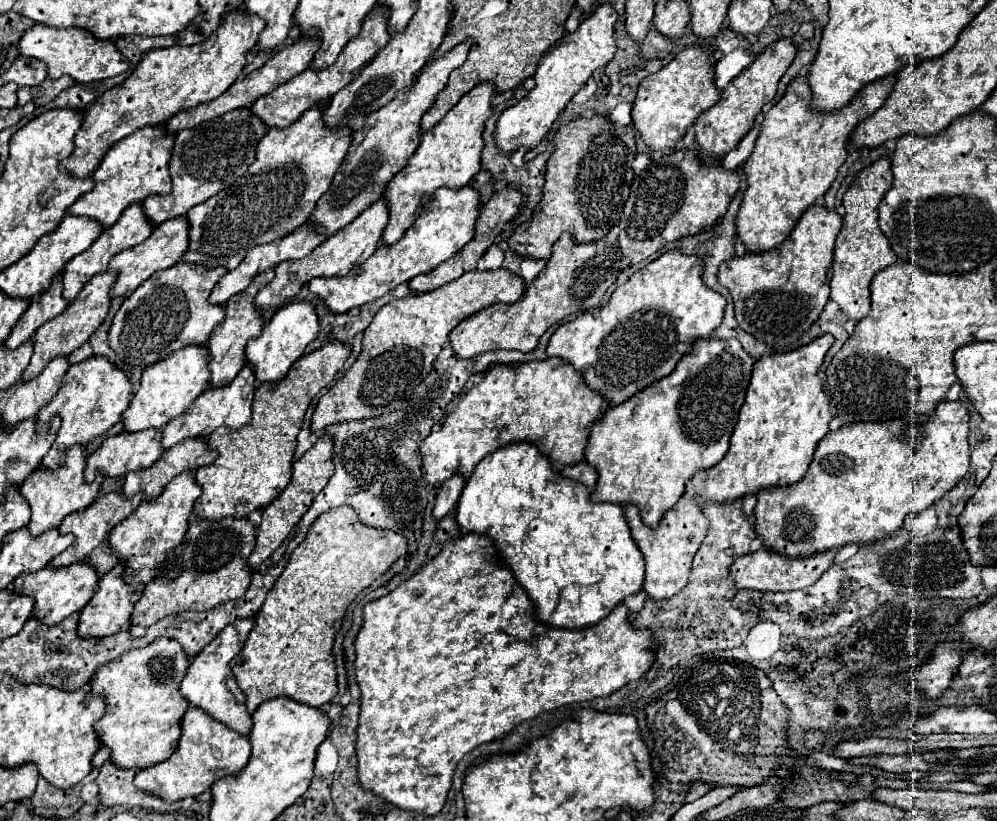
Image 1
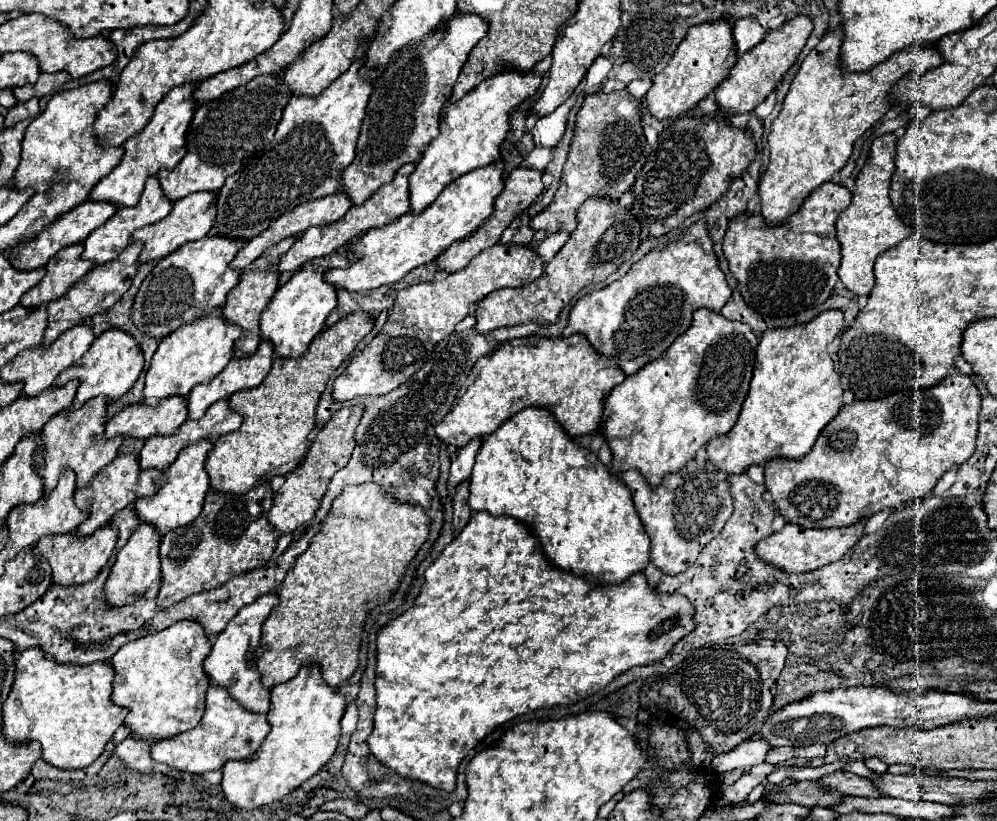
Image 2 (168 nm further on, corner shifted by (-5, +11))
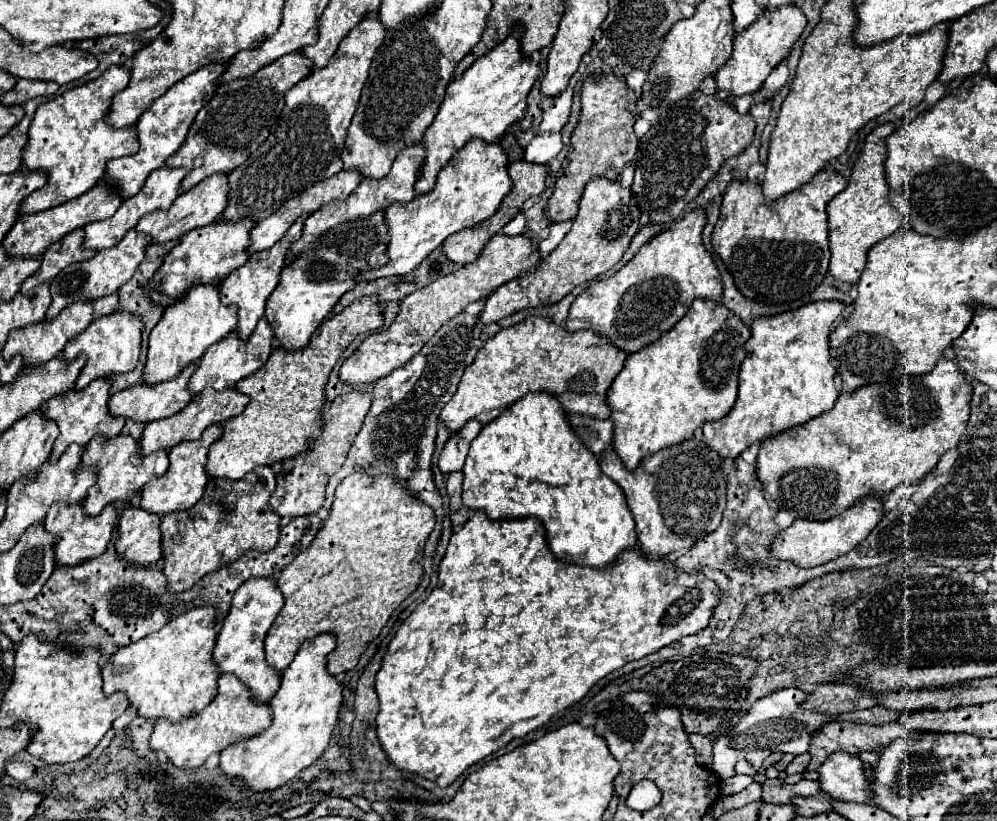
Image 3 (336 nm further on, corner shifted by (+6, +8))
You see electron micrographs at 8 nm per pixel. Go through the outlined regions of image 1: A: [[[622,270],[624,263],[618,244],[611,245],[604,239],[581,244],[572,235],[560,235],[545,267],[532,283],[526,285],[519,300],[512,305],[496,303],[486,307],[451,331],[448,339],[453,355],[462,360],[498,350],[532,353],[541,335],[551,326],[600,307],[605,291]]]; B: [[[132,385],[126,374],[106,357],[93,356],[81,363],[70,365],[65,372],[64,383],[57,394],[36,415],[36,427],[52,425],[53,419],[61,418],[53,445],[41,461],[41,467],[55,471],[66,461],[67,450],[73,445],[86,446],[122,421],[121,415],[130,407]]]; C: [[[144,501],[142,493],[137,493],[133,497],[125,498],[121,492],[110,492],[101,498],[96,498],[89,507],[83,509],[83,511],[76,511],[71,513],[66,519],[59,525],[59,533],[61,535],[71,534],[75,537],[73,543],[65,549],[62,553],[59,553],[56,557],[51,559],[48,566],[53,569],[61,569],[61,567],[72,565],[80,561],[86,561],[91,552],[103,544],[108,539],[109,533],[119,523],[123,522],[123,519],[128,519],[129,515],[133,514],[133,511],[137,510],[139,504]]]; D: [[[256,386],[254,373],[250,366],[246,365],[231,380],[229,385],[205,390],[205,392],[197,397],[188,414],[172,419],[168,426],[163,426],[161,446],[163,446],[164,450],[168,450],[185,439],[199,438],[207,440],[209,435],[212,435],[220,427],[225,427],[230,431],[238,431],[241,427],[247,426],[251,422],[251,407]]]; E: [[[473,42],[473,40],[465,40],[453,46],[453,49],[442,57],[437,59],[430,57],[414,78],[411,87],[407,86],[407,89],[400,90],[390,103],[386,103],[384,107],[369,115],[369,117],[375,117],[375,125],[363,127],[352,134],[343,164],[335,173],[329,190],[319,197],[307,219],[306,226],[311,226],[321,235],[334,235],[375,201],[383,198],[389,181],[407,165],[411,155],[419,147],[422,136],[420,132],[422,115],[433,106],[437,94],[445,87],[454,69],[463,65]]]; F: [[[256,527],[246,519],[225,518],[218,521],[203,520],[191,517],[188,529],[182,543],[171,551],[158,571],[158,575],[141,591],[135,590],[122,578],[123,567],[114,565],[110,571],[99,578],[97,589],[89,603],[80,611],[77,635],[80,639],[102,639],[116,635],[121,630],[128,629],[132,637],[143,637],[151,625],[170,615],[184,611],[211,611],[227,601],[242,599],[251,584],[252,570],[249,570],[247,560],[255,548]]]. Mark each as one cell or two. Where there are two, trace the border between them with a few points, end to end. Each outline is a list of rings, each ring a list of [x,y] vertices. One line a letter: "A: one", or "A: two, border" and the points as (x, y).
A: one
B: one
C: one
D: one
E: one
F: two, border (141, 591), (140, 597), (134, 603), (127, 628)

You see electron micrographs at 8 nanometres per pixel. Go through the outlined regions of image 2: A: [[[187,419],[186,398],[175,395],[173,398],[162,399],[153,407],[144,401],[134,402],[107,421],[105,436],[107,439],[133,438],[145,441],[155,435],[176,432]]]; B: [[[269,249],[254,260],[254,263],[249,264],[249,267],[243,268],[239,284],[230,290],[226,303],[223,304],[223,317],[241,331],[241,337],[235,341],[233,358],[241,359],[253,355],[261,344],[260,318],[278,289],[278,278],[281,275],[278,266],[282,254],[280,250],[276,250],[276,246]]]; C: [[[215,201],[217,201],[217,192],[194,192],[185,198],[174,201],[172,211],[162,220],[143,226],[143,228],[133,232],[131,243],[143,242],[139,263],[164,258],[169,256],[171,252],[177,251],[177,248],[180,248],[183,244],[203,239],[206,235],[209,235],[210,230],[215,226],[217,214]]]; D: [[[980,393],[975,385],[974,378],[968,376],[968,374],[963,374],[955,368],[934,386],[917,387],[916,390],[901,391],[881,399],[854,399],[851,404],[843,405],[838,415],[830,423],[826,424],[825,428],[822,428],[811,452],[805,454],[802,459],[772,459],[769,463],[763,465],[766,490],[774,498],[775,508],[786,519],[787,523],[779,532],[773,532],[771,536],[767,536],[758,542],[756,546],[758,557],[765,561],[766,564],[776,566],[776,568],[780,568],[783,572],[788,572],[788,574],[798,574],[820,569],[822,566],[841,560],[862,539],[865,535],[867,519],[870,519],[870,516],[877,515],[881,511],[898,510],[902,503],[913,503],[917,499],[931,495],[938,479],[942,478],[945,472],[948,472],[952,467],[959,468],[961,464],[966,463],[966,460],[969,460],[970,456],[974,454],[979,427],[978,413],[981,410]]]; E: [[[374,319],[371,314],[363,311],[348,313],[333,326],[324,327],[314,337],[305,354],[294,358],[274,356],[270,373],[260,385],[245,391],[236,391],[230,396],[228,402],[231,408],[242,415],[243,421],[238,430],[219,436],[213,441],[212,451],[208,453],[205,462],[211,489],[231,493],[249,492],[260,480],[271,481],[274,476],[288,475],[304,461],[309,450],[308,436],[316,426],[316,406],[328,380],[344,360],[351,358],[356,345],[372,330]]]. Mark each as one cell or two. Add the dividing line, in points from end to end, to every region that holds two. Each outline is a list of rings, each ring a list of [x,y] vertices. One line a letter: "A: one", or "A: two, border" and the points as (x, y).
A: one
B: one
C: one
D: two, border (866, 519), (862, 519), (851, 526), (829, 528), (803, 527), (793, 522), (787, 523)
E: one

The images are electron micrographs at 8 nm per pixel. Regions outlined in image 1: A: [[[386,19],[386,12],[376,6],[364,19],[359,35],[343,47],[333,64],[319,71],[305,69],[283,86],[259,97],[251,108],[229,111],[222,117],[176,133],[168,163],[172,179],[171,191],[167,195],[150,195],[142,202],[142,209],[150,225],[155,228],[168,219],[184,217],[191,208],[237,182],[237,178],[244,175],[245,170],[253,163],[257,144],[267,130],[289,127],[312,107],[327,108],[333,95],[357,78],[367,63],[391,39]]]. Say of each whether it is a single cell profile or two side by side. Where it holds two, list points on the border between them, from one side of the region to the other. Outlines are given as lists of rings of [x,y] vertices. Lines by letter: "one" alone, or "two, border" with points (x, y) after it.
A: two, border (250, 108), (259, 119), (268, 129)

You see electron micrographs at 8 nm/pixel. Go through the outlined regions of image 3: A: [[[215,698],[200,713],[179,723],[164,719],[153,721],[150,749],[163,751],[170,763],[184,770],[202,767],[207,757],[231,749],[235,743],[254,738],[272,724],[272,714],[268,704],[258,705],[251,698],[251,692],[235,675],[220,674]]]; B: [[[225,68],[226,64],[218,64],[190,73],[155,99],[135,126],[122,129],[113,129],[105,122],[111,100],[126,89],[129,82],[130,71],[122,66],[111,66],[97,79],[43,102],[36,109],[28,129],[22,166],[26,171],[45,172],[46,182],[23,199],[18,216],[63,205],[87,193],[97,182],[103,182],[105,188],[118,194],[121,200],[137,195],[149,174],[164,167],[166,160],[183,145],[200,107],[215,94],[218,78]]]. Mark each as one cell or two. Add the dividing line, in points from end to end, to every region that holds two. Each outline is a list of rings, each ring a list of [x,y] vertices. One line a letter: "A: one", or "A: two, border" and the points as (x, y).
A: one
B: two, border (134, 126), (137, 149), (133, 154), (111, 158), (99, 176), (100, 181)

